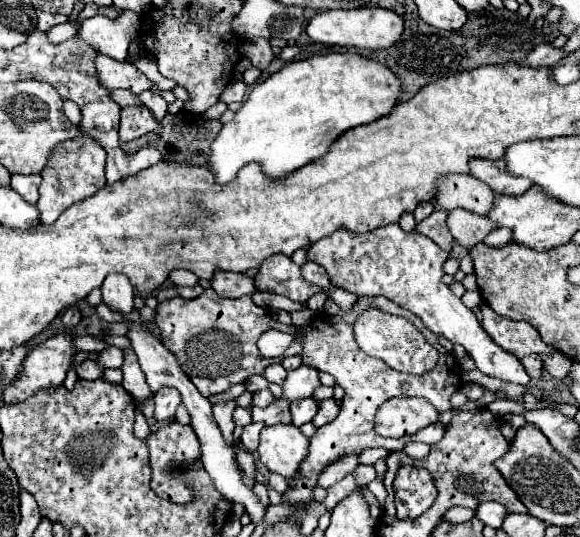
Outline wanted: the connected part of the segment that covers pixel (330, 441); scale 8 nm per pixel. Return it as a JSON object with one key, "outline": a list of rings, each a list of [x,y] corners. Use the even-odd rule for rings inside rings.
{"outline":[[[358,298],[358,302],[354,304],[352,312],[340,312],[336,316],[328,316],[328,314],[318,314],[314,318],[314,322],[310,326],[304,326],[298,330],[302,334],[302,358],[304,364],[310,364],[314,368],[318,368],[320,372],[328,372],[336,378],[336,384],[344,388],[344,398],[340,402],[340,414],[326,426],[318,428],[316,434],[310,438],[310,446],[308,446],[308,456],[300,462],[298,468],[298,476],[294,476],[288,482],[288,490],[282,494],[282,502],[290,504],[290,506],[302,506],[308,502],[314,502],[312,490],[318,486],[318,476],[322,474],[322,470],[336,462],[342,456],[348,454],[360,454],[366,448],[386,448],[388,452],[396,452],[396,450],[404,450],[406,444],[410,442],[424,442],[424,444],[436,444],[440,442],[440,438],[444,436],[444,424],[442,422],[434,422],[430,426],[426,426],[424,430],[416,432],[414,436],[404,436],[404,438],[380,438],[374,430],[374,414],[376,410],[382,406],[382,402],[386,402],[392,396],[422,396],[426,400],[430,400],[436,410],[442,414],[446,410],[450,410],[450,396],[460,388],[462,380],[460,380],[460,366],[456,362],[456,358],[446,352],[440,344],[438,338],[434,334],[430,334],[430,330],[422,328],[422,322],[418,316],[410,314],[408,310],[394,306],[392,302],[386,302],[386,298]],[[366,308],[378,308],[382,312],[388,314],[398,314],[406,320],[410,320],[420,334],[440,352],[438,364],[430,374],[422,374],[422,376],[412,376],[412,374],[402,374],[398,370],[390,370],[390,366],[386,366],[386,362],[368,362],[368,354],[364,354],[358,344],[354,342],[354,314],[362,314],[362,310]]]}

